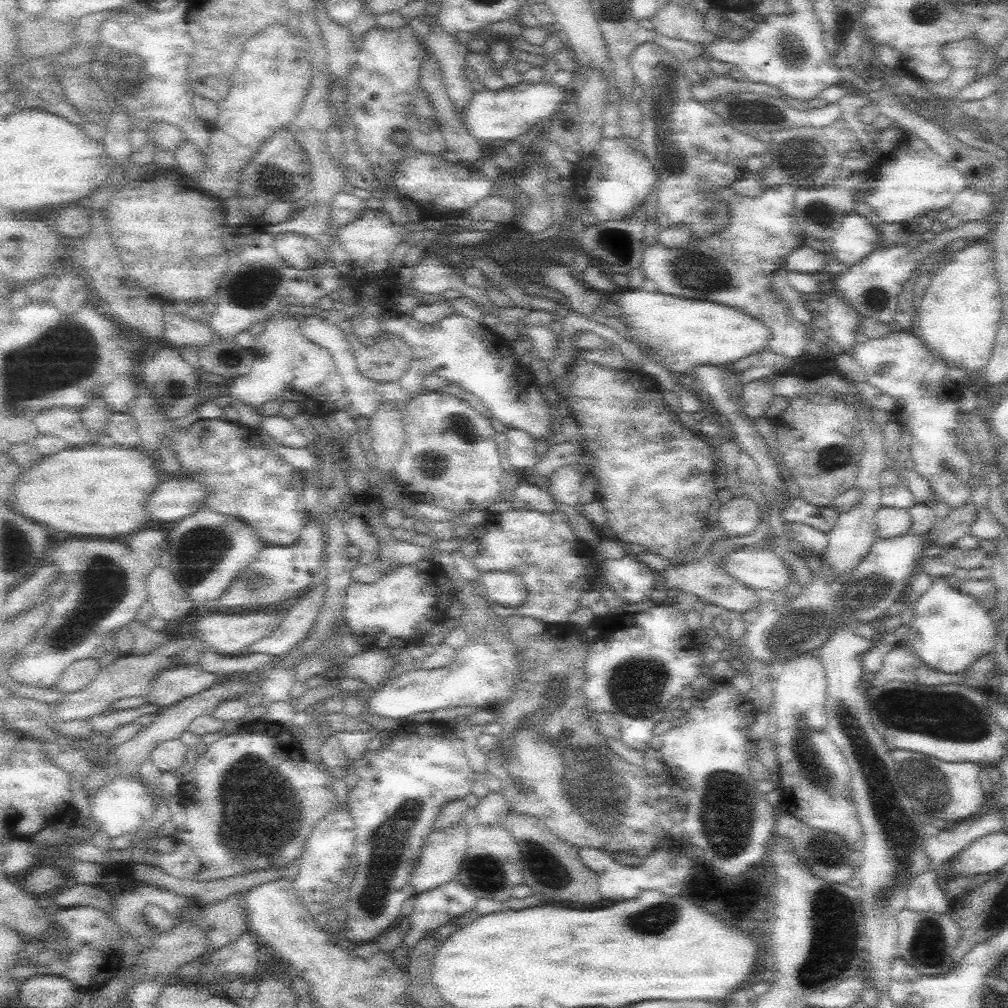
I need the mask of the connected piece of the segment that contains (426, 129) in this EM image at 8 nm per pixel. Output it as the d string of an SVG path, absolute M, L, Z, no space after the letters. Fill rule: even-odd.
M410 24L398 28L398 30L386 30L386 28L372 28L365 34L364 40L357 51L355 66L348 82L347 110L350 111L354 123L356 123L357 139L362 153L372 164L372 172L376 174L378 182L384 185L395 184L392 175L396 171L396 165L402 160L416 155L442 155L447 148L446 140L438 116L434 112L434 106L430 102L428 92L420 84L420 70L422 59L426 55L426 44L418 38L418 34L412 30ZM396 130L404 130L408 133L408 143L397 145L391 138Z

